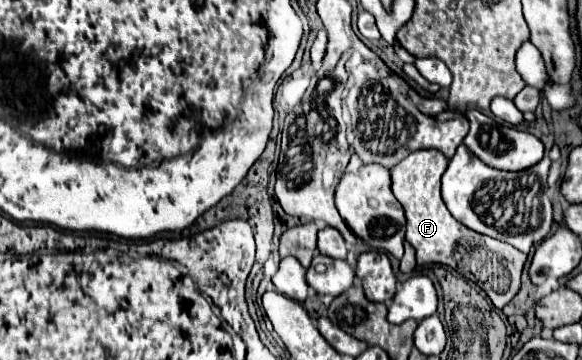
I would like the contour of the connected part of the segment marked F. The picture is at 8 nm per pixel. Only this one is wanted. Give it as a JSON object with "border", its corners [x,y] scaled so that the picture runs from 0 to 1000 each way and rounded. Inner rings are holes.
{"border":[[[723,414],[703,425],[675,475],[675,536],[696,581],[699,597],[699,653],[696,664],[716,697],[716,736],[730,731],[758,731],[789,758],[799,775],[823,786],[823,797],[840,819],[854,858],[864,858],[895,797],[895,753],[902,742],[905,708],[888,697],[885,686],[816,647],[796,631],[789,614],[775,608],[761,553],[758,553],[758,486],[768,469],[768,436],[751,414]],[[830,786],[830,792],[826,792]]]}

